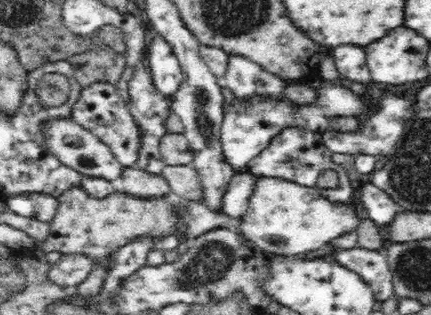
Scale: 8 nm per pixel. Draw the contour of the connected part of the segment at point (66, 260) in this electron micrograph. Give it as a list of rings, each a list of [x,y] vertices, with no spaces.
[[[70,253],[61,256],[57,263],[52,265],[49,275],[51,280],[73,290],[73,286],[79,285],[95,267],[101,267],[106,272],[114,267],[115,254],[105,259],[95,259],[85,254]]]

